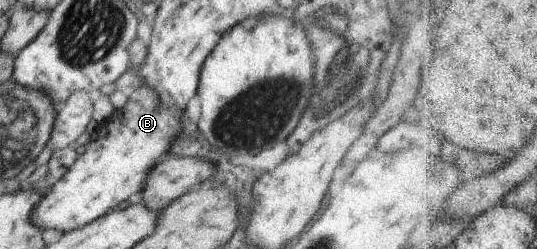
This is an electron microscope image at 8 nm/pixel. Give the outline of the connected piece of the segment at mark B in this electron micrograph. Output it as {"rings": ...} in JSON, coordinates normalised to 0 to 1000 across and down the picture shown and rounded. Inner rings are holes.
{"rings":[[[266,345],[255,353],[250,373],[244,373],[233,430],[214,442],[199,482],[181,502],[181,518],[168,542],[168,574],[158,586],[158,614],[145,622],[132,679],[102,731],[88,779],[61,831],[58,896],[76,912],[80,928],[102,920],[121,936],[164,904],[177,880],[210,851],[229,807],[253,795],[270,759],[270,719],[277,687],[294,663],[292,639],[315,618],[320,578],[341,510],[335,474],[331,454],[296,422],[292,373],[285,357]]]}

